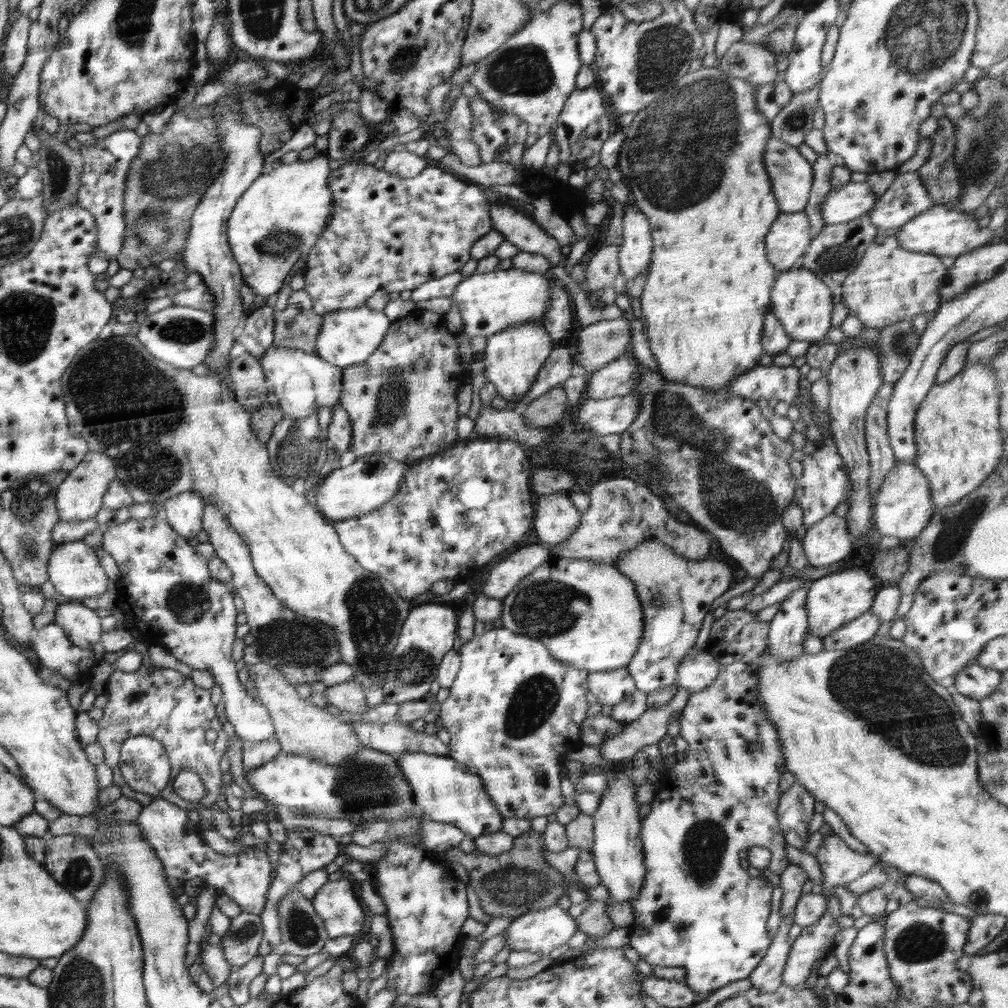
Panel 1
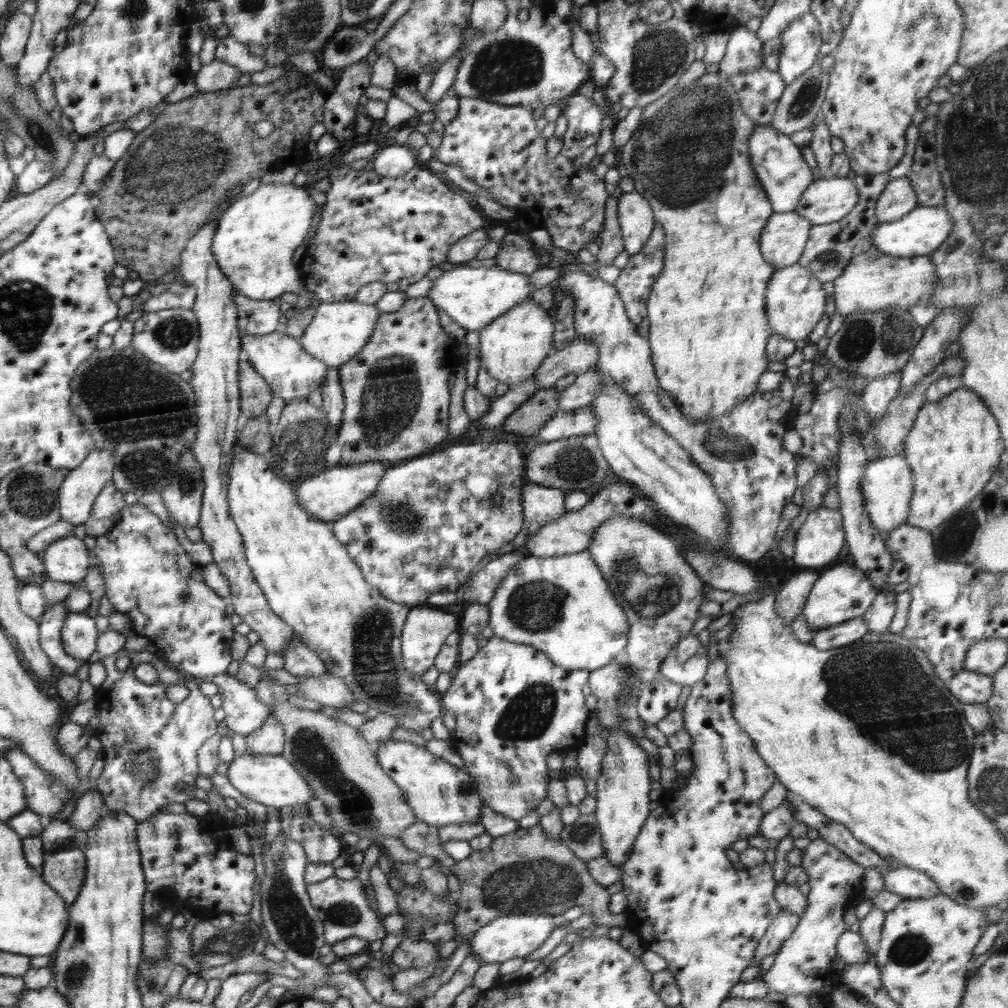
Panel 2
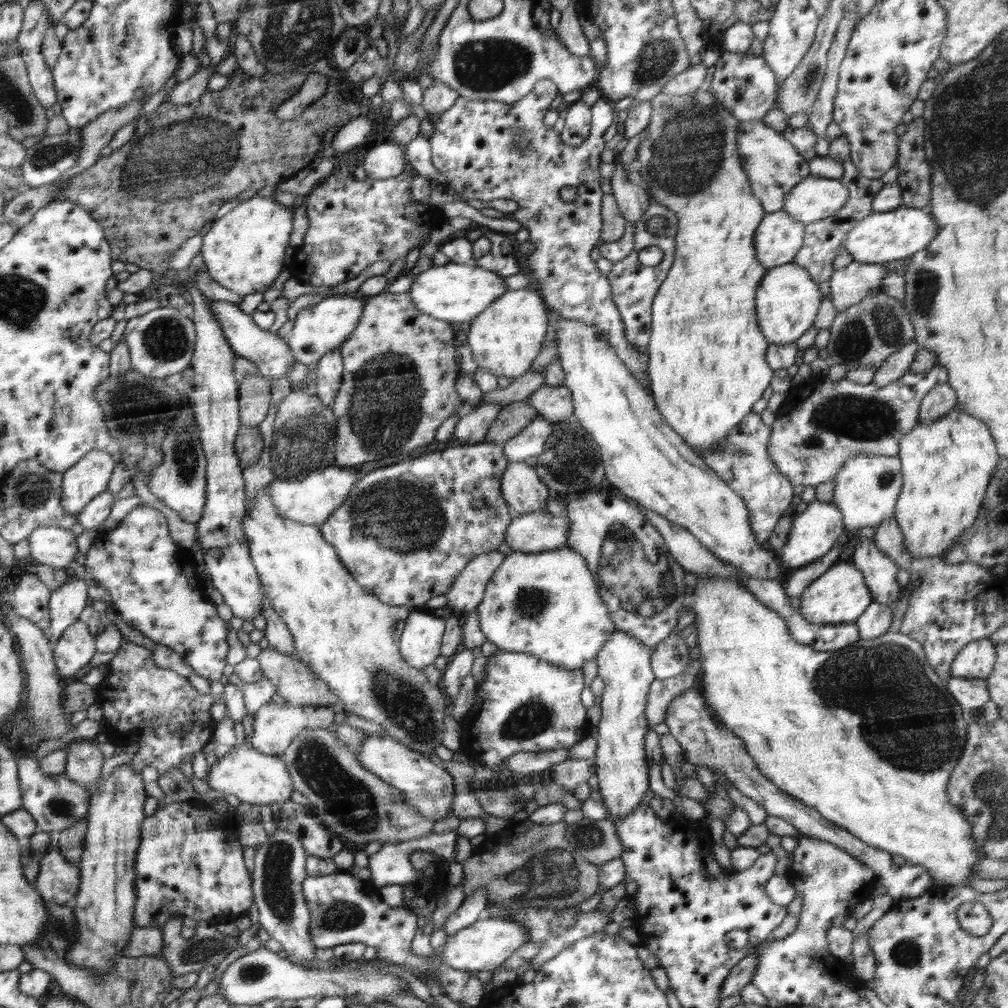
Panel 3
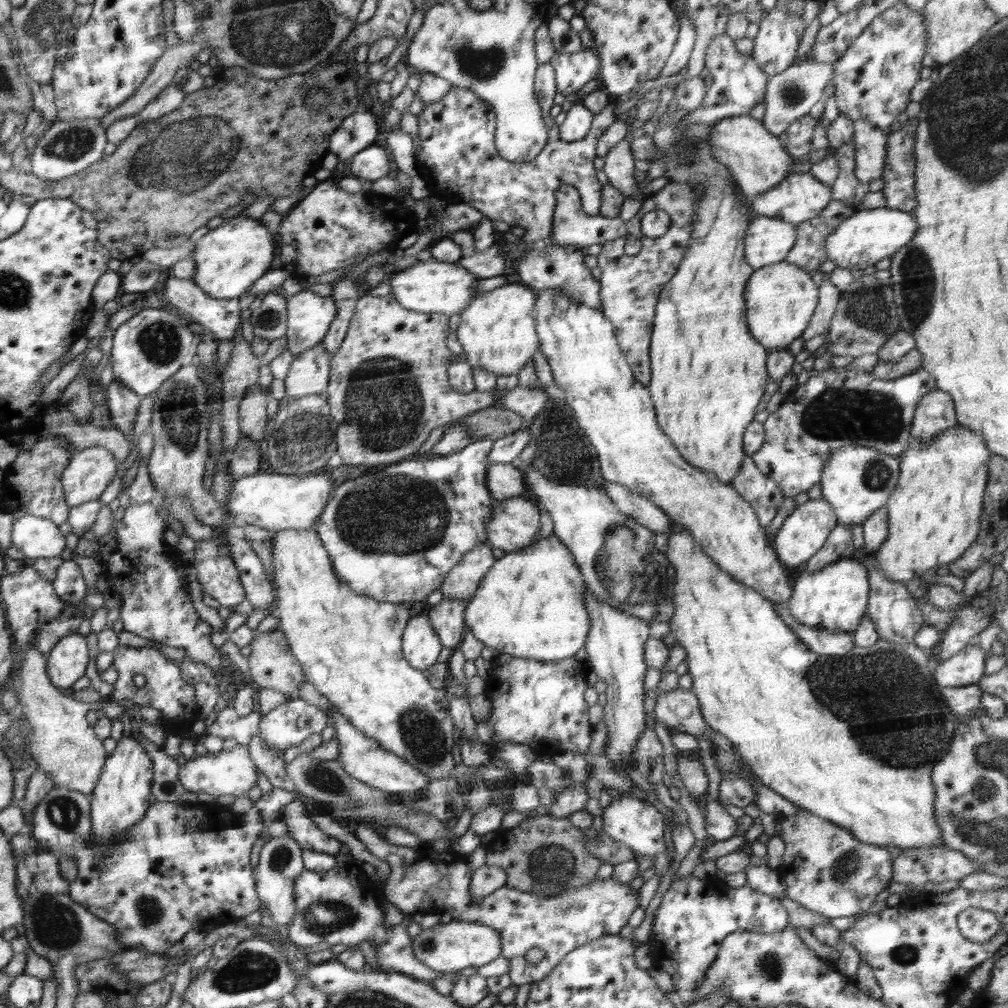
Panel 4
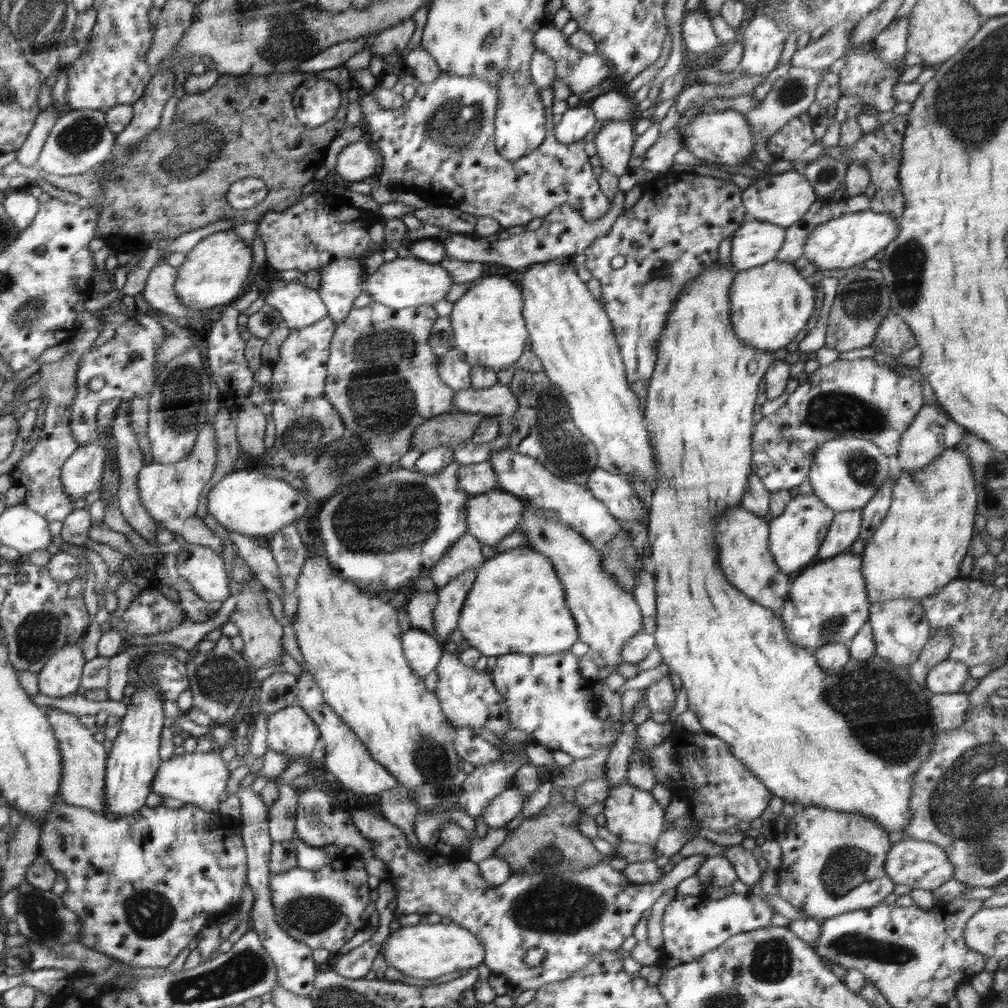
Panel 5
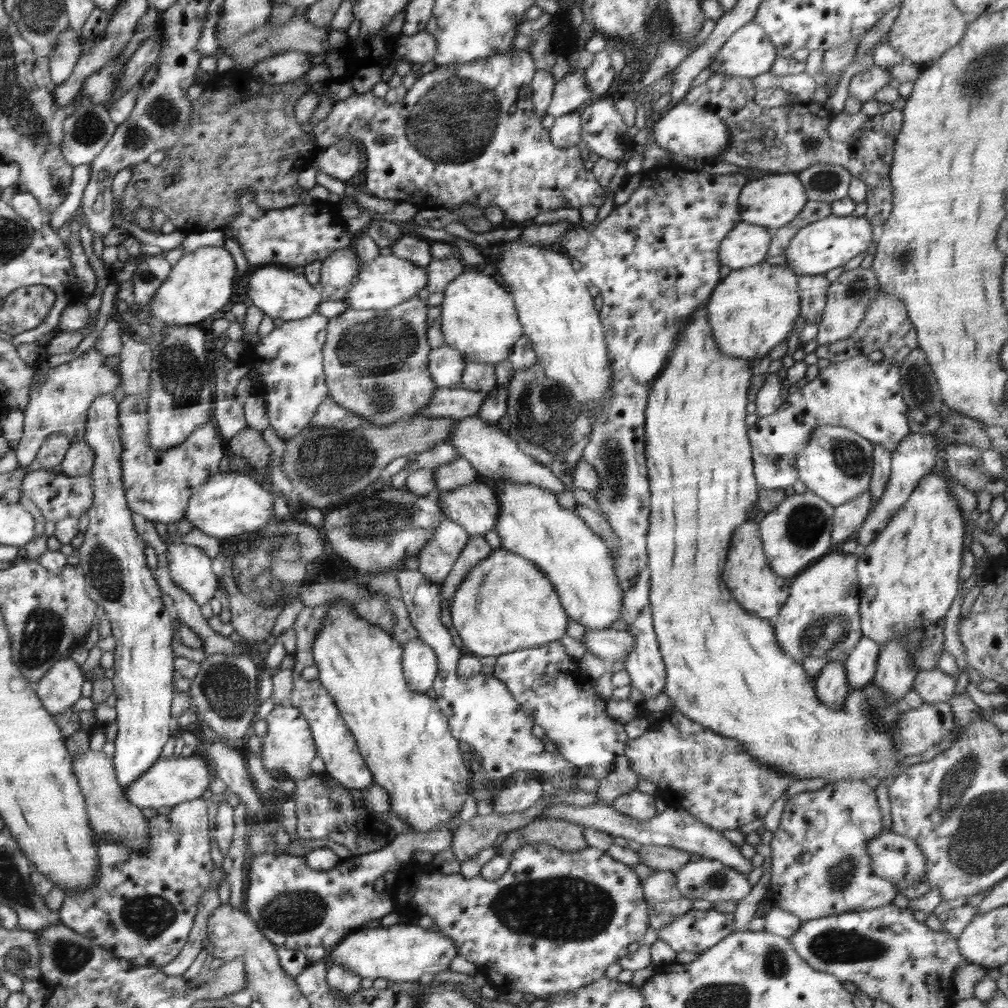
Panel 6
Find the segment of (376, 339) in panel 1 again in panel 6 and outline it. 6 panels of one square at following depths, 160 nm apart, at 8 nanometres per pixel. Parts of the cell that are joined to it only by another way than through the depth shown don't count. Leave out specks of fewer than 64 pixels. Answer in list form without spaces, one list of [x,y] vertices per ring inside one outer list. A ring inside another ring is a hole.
[[[263,265],[250,269],[243,280],[241,291],[241,297],[252,300],[253,306],[263,314],[285,321],[313,315],[317,312],[318,304],[324,301],[319,286],[308,283],[304,275],[297,275],[291,268],[280,265]]]

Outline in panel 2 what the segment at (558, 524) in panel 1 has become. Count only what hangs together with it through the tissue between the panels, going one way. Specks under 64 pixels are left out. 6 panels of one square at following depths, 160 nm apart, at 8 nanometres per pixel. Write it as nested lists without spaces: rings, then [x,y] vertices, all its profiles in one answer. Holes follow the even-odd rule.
[[[525,480],[522,490],[522,515],[526,528],[537,522],[541,528],[566,514],[566,496],[558,488],[550,488]]]

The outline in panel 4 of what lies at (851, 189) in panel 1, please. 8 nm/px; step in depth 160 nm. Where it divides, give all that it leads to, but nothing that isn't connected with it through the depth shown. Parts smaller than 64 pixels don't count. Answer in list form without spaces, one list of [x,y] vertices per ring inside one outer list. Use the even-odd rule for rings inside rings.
[[[806,171],[788,175],[784,180],[775,184],[775,187],[749,198],[749,204],[751,204],[753,214],[756,214],[756,216],[779,218],[784,222],[797,225],[818,216],[818,212],[826,208],[830,200],[832,200],[831,186],[816,180]]]

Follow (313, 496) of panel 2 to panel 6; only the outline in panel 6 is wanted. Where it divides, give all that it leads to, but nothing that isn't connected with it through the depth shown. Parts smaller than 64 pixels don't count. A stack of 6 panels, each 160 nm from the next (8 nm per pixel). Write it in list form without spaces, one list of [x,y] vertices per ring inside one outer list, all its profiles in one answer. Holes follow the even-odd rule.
[[[236,472],[218,473],[218,476],[213,476],[198,487],[198,494],[190,500],[185,518],[190,521],[190,525],[194,525],[194,529],[218,540],[245,536],[258,532],[270,522],[274,515],[274,497],[278,495],[279,492],[269,482],[258,484],[254,477]]]

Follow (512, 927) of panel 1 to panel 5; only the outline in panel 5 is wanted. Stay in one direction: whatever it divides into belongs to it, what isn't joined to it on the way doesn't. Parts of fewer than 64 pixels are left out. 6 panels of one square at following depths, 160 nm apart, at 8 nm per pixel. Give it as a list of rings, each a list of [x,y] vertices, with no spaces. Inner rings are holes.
[[[422,924],[400,927],[380,943],[386,964],[400,970],[405,977],[435,979],[463,968],[474,968],[484,960],[484,947],[479,940],[459,924]]]

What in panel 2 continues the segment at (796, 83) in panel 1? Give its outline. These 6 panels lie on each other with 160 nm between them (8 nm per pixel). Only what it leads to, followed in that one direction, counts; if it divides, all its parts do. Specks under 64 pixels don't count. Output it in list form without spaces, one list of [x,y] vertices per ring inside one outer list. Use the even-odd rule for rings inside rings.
[[[810,12],[802,14],[778,36],[782,41],[782,52],[778,58],[777,74],[786,85],[798,80],[806,70],[816,64],[818,50],[822,46],[818,18]]]

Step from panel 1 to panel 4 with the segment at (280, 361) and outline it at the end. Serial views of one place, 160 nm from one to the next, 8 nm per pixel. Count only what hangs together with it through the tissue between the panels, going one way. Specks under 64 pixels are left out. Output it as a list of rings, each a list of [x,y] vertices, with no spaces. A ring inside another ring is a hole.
[[[170,276],[164,282],[164,301],[173,306],[187,320],[201,324],[206,332],[212,334],[216,339],[234,342],[234,334],[242,322],[240,322],[239,299],[214,299],[198,288],[194,281]]]

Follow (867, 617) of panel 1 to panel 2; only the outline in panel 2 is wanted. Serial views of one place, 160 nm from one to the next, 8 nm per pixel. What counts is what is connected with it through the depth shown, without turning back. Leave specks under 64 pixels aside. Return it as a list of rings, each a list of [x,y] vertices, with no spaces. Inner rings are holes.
[[[856,617],[852,620],[845,620],[844,623],[815,630],[811,645],[818,650],[827,651],[831,648],[840,648],[857,640],[862,639],[870,631],[863,617]]]

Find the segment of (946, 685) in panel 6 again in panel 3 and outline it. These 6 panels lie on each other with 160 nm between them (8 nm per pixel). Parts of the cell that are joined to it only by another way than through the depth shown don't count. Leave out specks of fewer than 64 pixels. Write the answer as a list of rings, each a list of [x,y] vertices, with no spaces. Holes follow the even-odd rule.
[[[982,639],[966,644],[951,662],[950,674],[958,678],[985,679],[996,662],[996,644]]]

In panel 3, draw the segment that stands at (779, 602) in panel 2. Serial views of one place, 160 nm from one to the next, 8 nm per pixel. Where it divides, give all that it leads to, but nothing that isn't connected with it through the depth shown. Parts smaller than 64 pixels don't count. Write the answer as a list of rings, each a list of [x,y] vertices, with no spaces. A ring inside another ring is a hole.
[[[836,544],[829,550],[830,552],[826,556],[818,561],[805,567],[798,567],[794,572],[791,570],[792,576],[790,576],[788,586],[785,589],[787,596],[799,598],[801,592],[804,592],[813,580],[819,578],[826,570],[830,569],[832,564],[836,563],[838,558],[840,558],[840,554],[842,554],[842,550],[844,548]]]

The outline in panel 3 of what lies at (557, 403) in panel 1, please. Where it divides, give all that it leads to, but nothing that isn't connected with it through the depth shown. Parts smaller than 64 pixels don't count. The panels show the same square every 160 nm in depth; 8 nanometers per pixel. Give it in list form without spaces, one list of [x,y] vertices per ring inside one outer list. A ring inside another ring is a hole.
[[[525,400],[503,405],[489,426],[484,440],[503,444],[509,438],[516,436],[536,417],[538,417],[537,410],[532,408]]]

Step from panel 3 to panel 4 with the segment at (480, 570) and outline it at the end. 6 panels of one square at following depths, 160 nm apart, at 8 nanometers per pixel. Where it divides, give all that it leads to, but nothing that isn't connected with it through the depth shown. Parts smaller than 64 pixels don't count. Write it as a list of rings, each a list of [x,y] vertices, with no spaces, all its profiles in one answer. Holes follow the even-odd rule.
[[[478,544],[476,548],[466,552],[466,556],[462,556],[462,560],[450,570],[441,584],[444,598],[458,597],[467,604],[486,572],[496,563],[491,549],[490,545]]]

